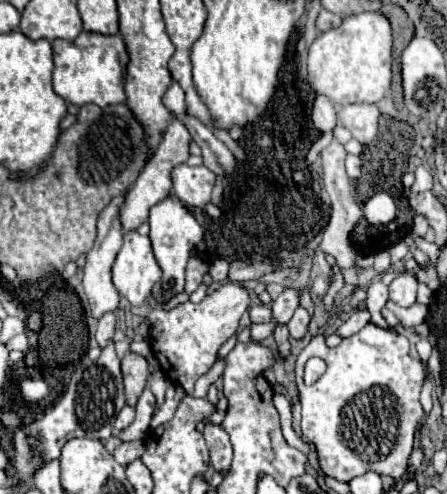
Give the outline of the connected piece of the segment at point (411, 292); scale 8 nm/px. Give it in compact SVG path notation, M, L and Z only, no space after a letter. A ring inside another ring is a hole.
M401 273L389 285L389 299L401 307L413 305L415 293L417 293L417 279L413 273Z

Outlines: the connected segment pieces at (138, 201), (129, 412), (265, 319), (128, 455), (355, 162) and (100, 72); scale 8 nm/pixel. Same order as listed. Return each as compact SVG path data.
M177 117L169 123L163 143L159 145L159 149L155 151L155 155L151 157L151 161L145 165L143 173L137 177L137 181L133 183L133 187L127 193L127 201L121 207L121 223L125 231L137 229L141 223L145 223L149 219L149 209L153 205L157 205L159 201L163 201L169 193L171 193L171 181L169 181L169 169L173 169L173 165L185 163L189 159L189 143L193 141L189 129L185 127L183 121L179 121Z
M125 405L125 407L119 411L119 415L117 415L115 431L123 431L123 429L127 429L127 427L133 423L133 419L135 419L135 409L129 407L129 405Z
M257 305L257 307L251 307L251 321L253 323L269 323L269 321L273 321L273 311L271 311L271 307L269 305Z
M123 441L121 445L117 445L117 447L115 447L113 457L115 457L115 461L117 461L117 463L127 465L129 461L139 459L143 451L145 451L145 443L143 443L143 441Z
M347 155L345 165L347 165L347 175L349 175L351 179L361 177L361 159L359 159L357 155Z
M83 31L75 41L53 41L53 91L73 105L99 105L107 107L113 103L125 103L123 93L123 69L127 63L125 43L121 35L99 35Z

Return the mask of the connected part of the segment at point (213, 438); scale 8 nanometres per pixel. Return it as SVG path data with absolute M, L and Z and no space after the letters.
M207 425L203 429L203 435L207 441L209 453L211 453L211 465L217 471L227 469L231 465L231 459L233 459L233 447L229 441L229 435L217 425Z

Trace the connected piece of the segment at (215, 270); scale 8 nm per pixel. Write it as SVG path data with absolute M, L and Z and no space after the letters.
M224 259L215 260L210 266L210 275L216 281L228 278L230 264Z

